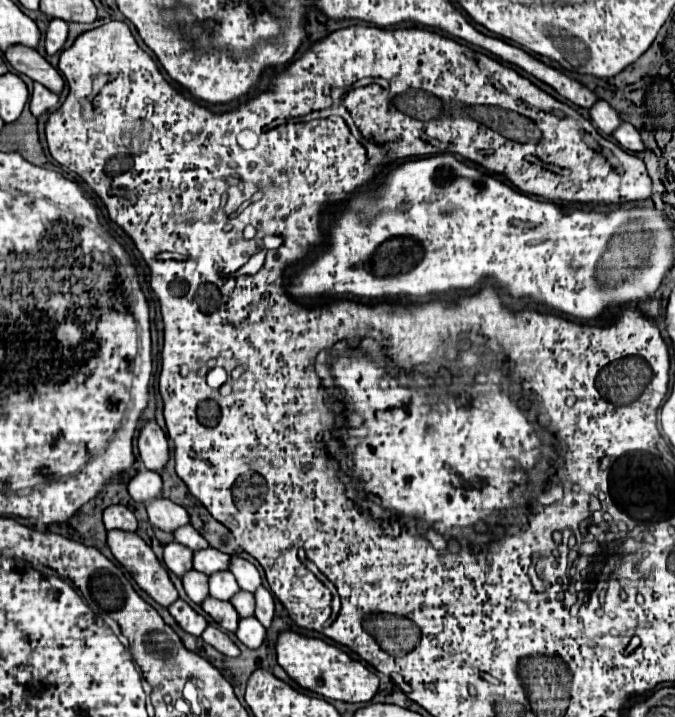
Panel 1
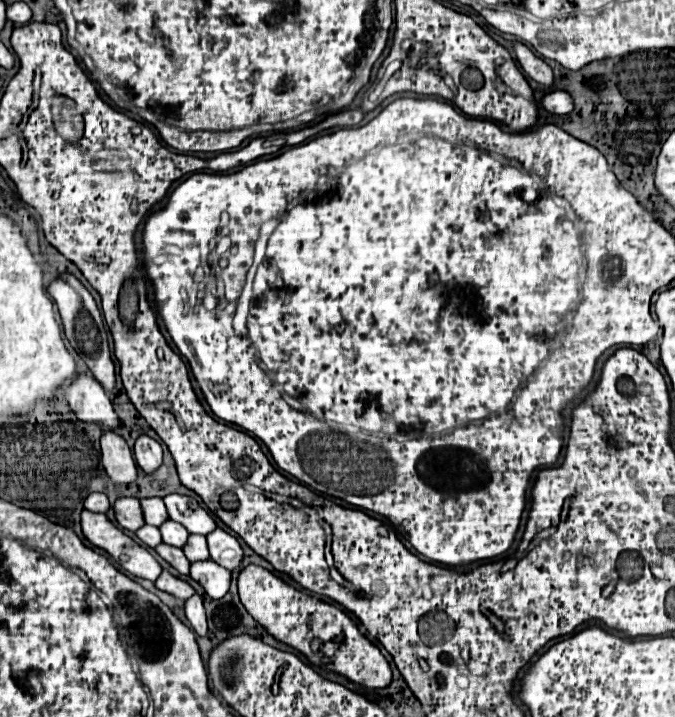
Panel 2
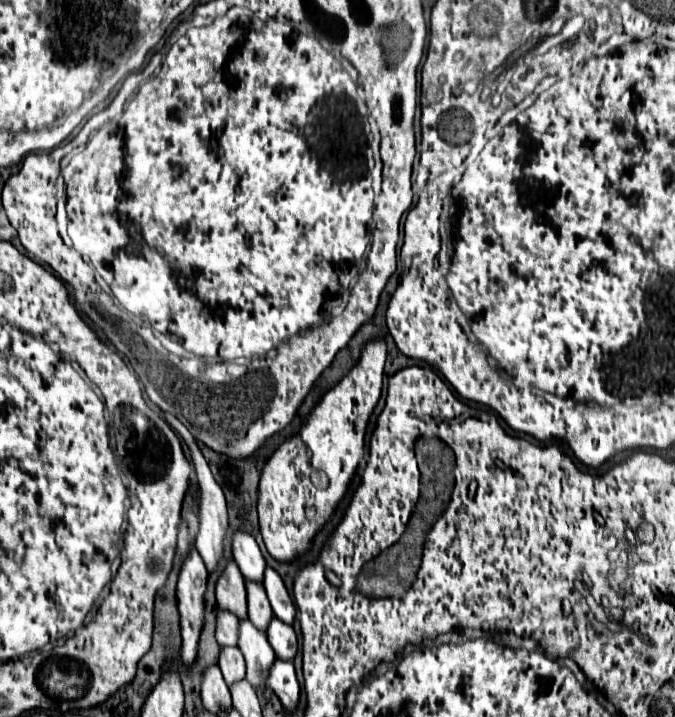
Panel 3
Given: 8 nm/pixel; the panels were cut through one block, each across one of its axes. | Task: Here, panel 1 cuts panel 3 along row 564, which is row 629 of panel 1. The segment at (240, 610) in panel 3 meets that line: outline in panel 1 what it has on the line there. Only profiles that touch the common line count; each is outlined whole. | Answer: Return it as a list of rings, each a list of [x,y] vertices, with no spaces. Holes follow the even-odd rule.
[[[206,598],[206,600],[202,602],[202,608],[204,608],[206,614],[210,614],[212,620],[218,622],[224,630],[228,630],[228,632],[236,632],[240,616],[238,616],[238,612],[234,610],[232,604],[226,604],[226,602],[222,602],[222,600],[214,600],[214,598]]]

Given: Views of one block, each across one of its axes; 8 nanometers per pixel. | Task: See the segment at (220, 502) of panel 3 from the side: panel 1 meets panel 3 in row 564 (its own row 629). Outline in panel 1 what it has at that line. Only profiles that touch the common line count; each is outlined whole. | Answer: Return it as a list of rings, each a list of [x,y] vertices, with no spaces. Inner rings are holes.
[[[208,626],[208,628],[206,628],[206,632],[202,634],[202,640],[204,640],[206,644],[214,646],[214,648],[216,648],[218,652],[222,652],[224,656],[230,656],[230,658],[240,656],[238,646],[236,646],[224,632],[220,632],[220,630],[214,628],[214,626]]]

